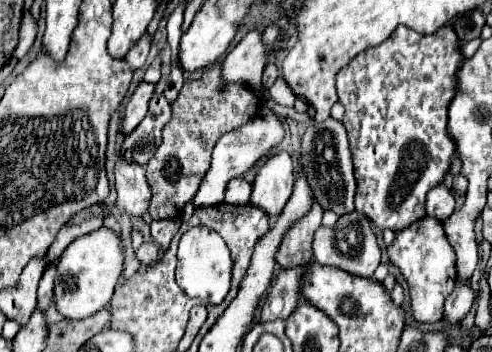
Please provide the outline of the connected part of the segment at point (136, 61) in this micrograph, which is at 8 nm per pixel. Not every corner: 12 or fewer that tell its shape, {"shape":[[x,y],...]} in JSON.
{"shape":[[145,36],[129,50],[125,62],[133,72],[145,64],[151,38]]}

